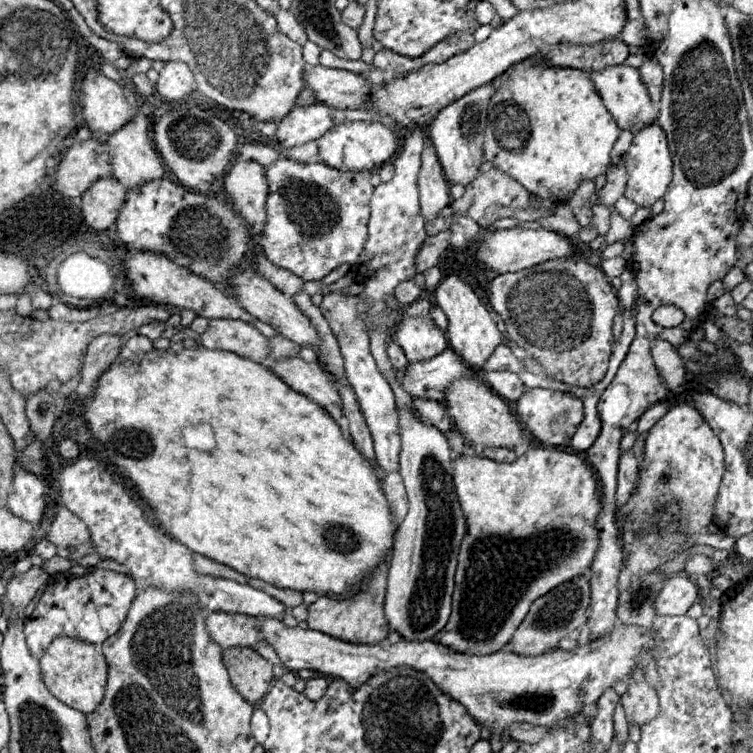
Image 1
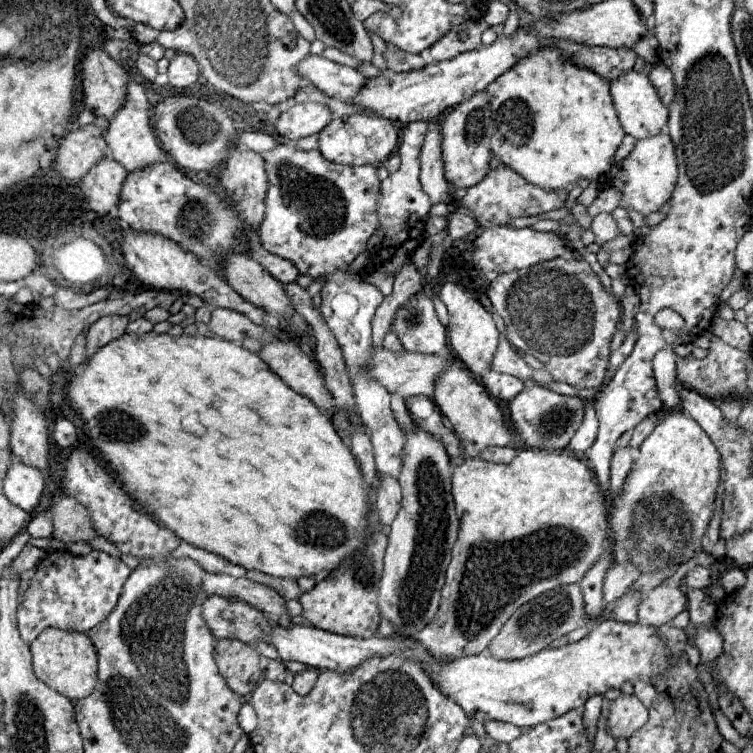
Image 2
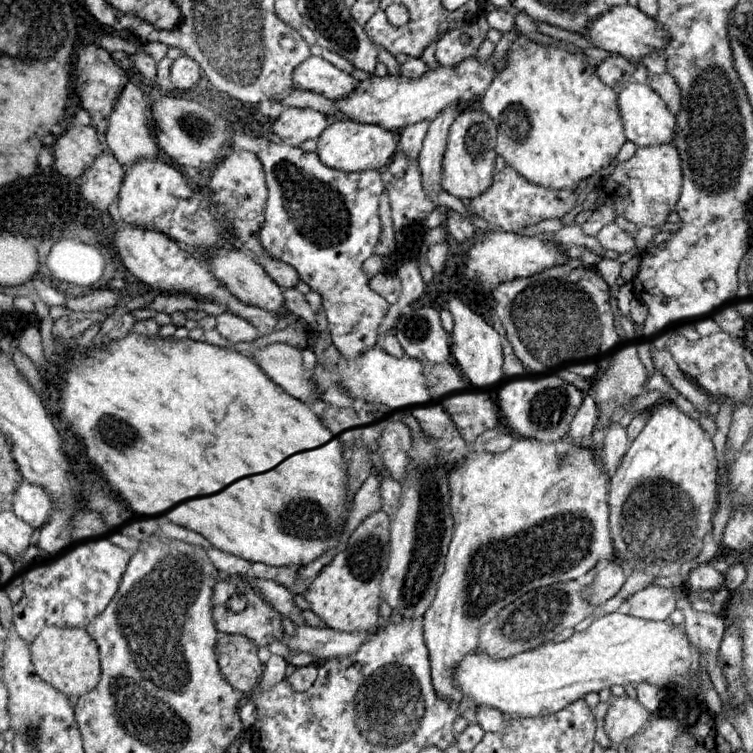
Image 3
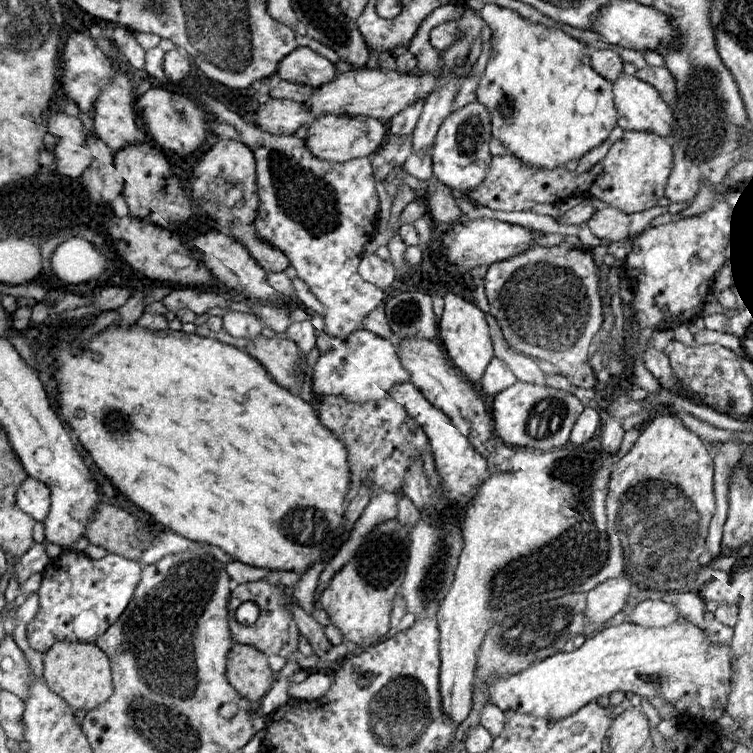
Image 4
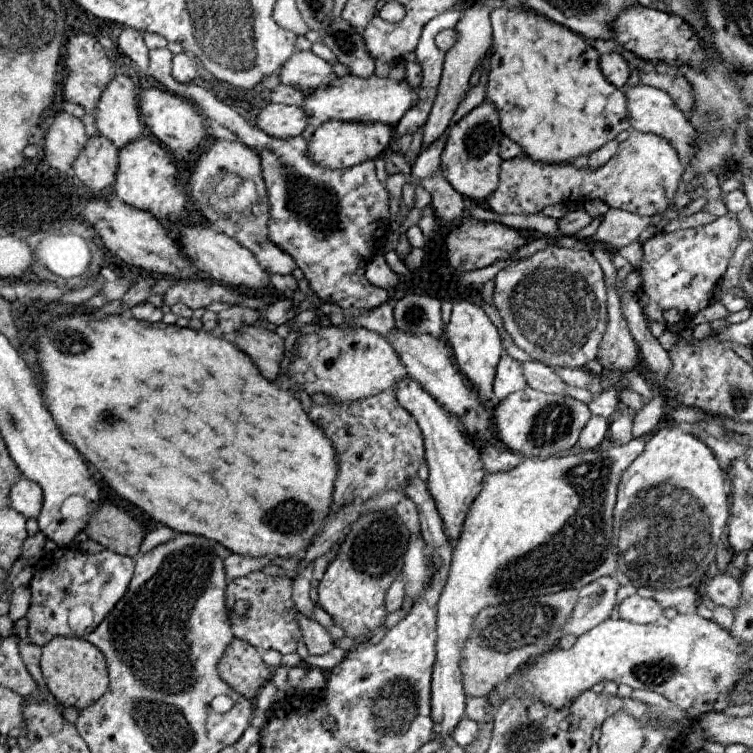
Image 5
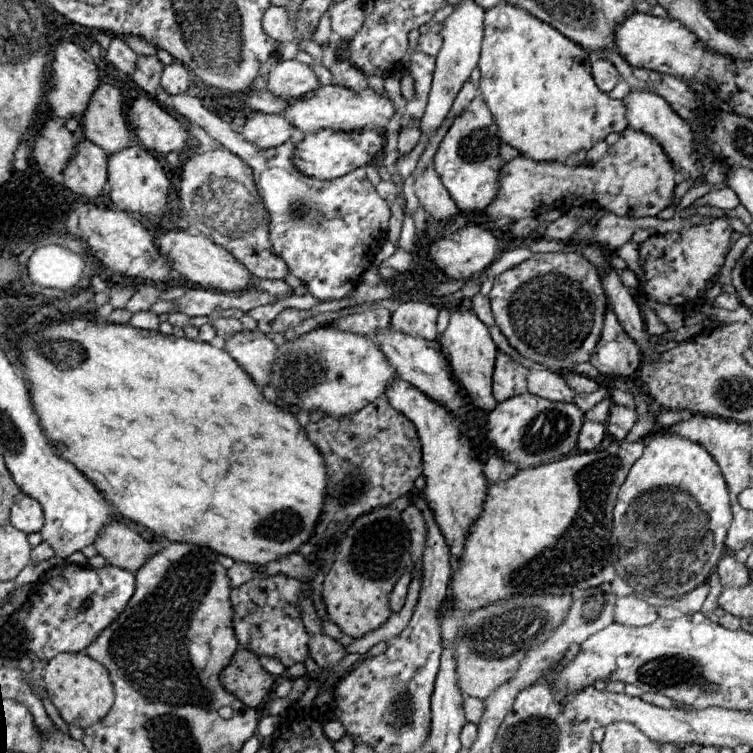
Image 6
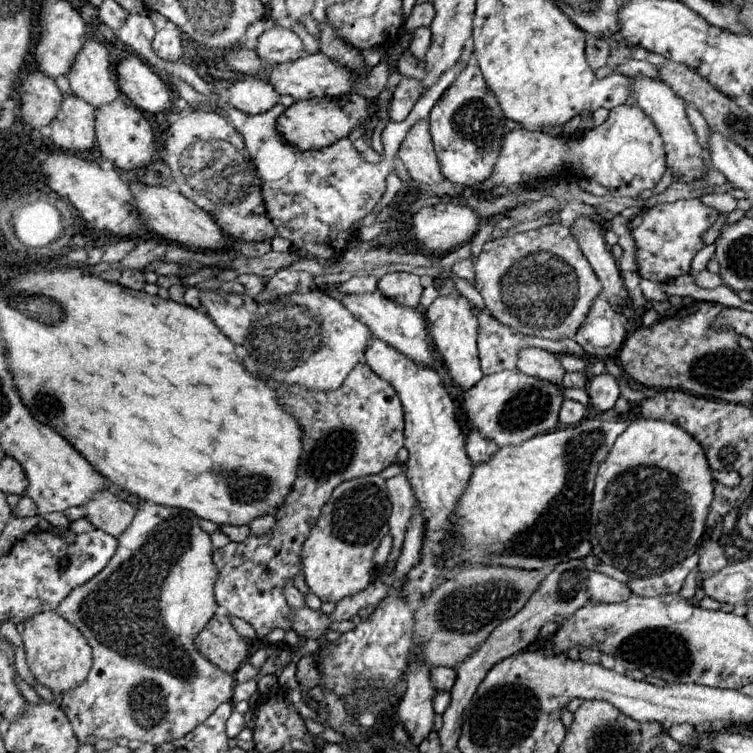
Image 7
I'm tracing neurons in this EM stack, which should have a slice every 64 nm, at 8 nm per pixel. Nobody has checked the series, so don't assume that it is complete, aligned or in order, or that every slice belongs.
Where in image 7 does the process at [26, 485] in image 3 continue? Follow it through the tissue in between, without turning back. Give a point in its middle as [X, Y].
[10, 477]

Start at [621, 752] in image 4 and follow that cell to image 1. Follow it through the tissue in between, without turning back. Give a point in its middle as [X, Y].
[641, 703]

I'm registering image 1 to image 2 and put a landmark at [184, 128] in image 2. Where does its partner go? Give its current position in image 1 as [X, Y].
[178, 139]

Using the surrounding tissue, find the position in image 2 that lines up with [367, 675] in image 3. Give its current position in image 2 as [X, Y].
[369, 681]

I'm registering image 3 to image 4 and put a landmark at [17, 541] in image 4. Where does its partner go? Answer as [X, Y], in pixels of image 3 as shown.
[15, 549]

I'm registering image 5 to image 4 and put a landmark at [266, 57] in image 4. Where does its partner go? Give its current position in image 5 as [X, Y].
[273, 62]

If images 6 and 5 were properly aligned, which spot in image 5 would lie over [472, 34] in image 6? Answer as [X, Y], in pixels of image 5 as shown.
[482, 28]

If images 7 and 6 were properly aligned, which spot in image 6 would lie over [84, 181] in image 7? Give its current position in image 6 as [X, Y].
[95, 220]

